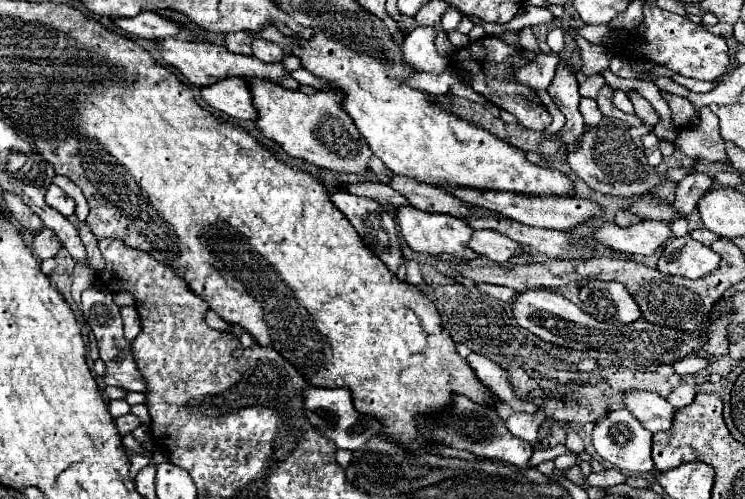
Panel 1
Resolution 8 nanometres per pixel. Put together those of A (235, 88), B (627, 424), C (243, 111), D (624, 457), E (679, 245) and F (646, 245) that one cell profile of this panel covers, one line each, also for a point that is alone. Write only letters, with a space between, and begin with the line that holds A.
A C
B D
E
F

